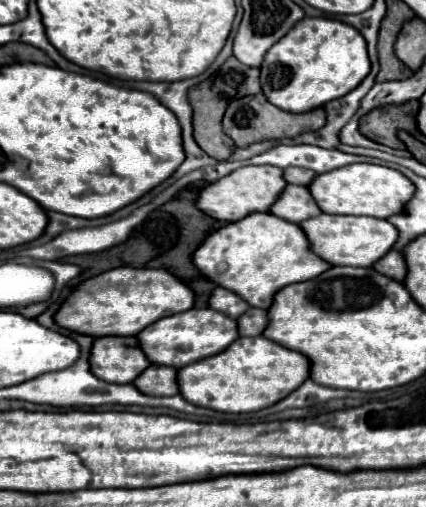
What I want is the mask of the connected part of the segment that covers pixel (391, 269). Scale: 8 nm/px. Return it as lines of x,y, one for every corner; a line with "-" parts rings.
389,251
389,255
379,259
379,263
375,263
373,269
391,277
391,279
401,281
401,283
405,281
405,275
407,275
407,265
405,265
403,253
399,253
399,251

